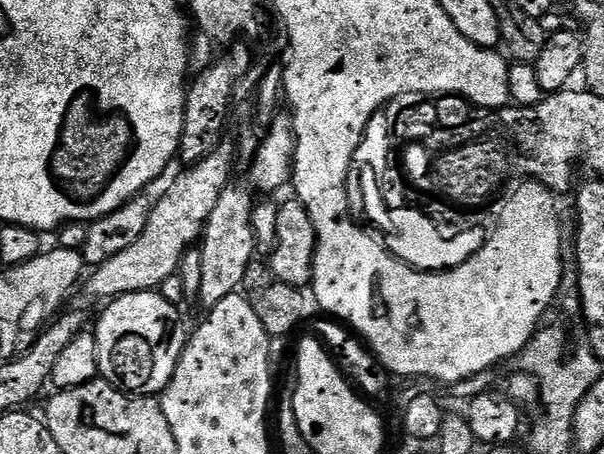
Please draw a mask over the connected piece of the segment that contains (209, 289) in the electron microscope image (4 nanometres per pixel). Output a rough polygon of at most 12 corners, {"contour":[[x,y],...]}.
{"contour":[[220,192],[200,239],[197,301],[241,287],[256,258],[256,198]]}

